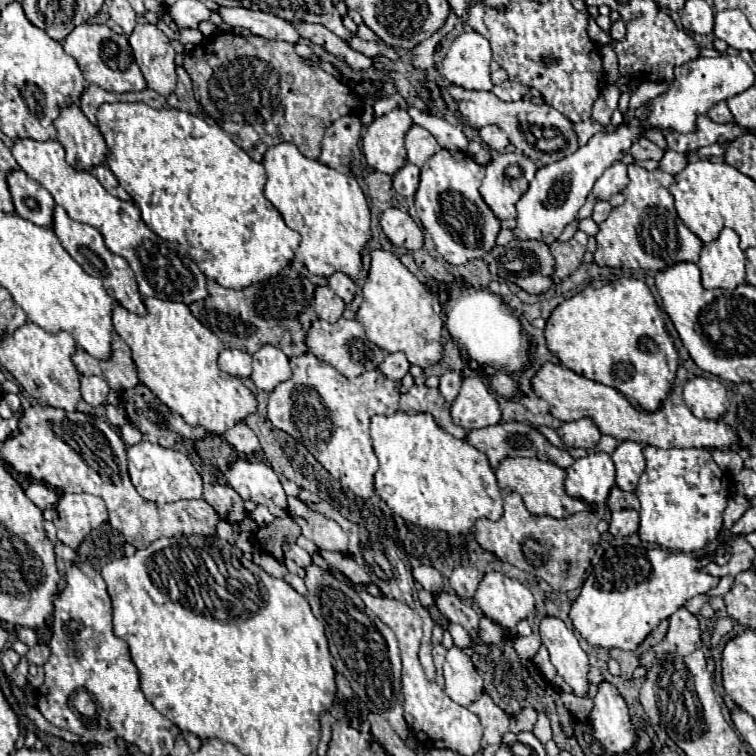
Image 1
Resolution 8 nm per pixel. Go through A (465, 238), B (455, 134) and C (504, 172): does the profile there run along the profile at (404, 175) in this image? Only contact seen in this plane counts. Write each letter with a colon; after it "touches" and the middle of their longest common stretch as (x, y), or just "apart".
A: touches (418, 183)
B: apart
C: apart

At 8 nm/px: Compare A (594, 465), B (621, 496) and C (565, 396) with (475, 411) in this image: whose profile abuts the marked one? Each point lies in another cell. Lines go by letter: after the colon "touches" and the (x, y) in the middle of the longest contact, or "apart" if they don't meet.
A: apart
B: apart
C: apart

